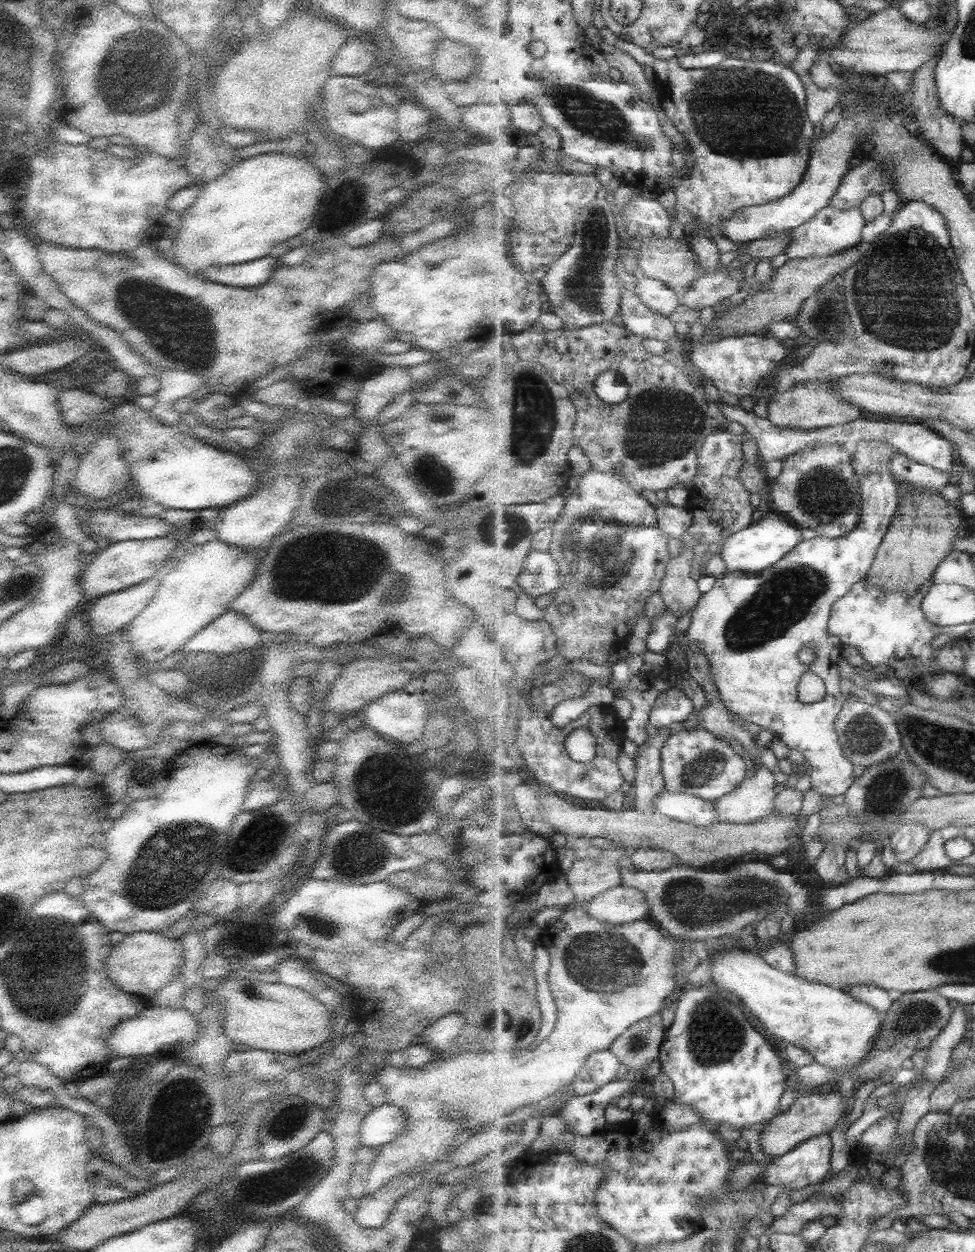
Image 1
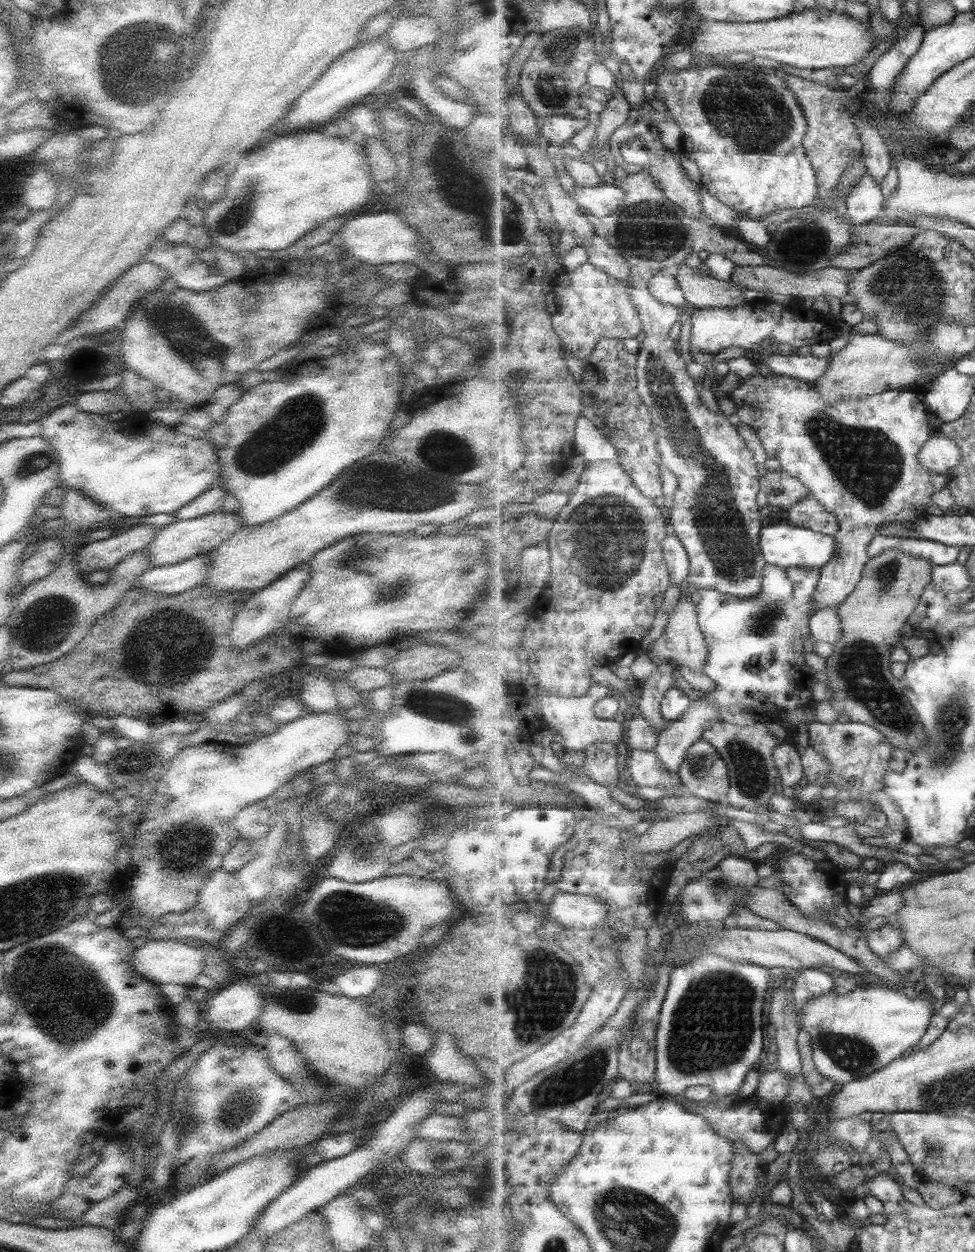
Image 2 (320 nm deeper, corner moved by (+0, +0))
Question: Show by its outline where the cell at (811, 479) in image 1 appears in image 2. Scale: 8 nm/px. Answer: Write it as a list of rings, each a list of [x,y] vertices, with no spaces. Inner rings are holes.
[[[811,495],[786,511],[789,523],[793,526],[810,527],[811,530],[831,536],[840,529],[838,516],[827,511]]]

